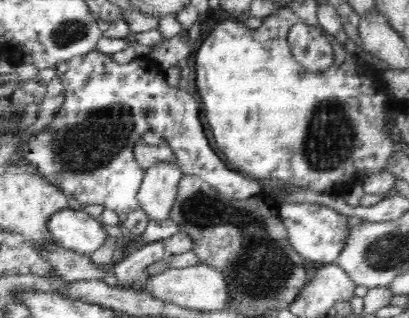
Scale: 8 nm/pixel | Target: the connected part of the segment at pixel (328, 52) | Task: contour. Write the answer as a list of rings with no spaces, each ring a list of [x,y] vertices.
[[[296,23],[288,31],[288,44],[294,58],[309,72],[322,72],[333,65],[331,38],[319,26]]]

